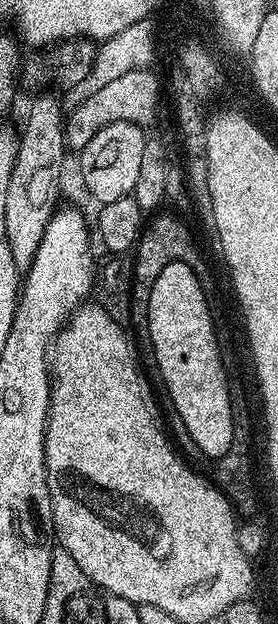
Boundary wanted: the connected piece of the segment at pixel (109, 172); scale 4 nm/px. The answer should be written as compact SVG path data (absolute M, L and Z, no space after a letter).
M109 123L109 127L101 127L101 131L97 131L97 135L93 135L93 139L89 139L87 146L78 154L83 185L99 203L134 194L141 155L148 143L143 133L144 130L133 123Z

